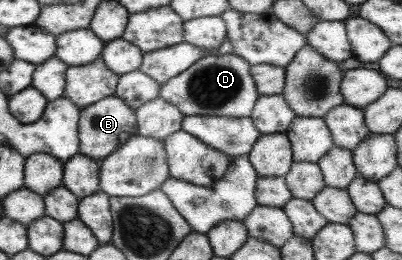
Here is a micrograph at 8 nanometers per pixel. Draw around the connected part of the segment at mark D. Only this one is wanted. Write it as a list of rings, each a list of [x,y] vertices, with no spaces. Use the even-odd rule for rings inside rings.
[[[232,53],[224,56],[206,55],[160,85],[158,97],[176,106],[183,116],[249,117],[259,96],[249,68],[245,60]]]

